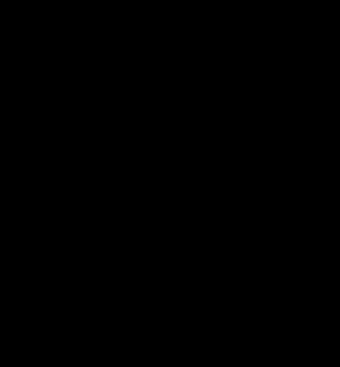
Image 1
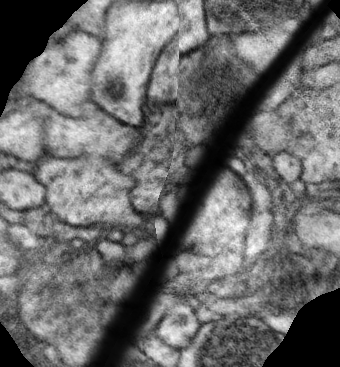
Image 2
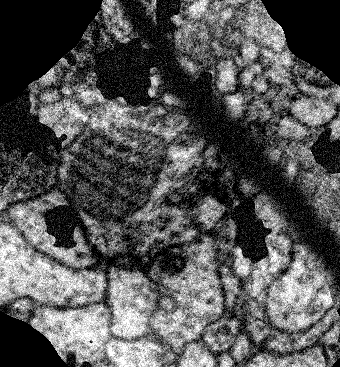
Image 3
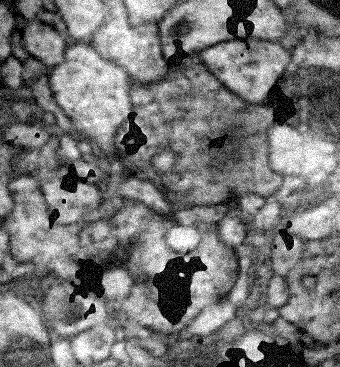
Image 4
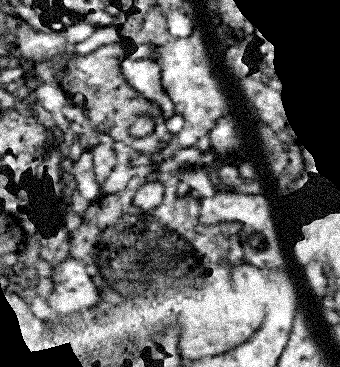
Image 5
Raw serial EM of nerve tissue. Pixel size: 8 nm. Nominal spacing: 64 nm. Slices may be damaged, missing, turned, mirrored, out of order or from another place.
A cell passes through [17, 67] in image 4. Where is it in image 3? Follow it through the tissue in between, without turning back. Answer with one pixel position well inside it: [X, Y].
[241, 349]

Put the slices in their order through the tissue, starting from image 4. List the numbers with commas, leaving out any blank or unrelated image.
4, 2, 3, 5

